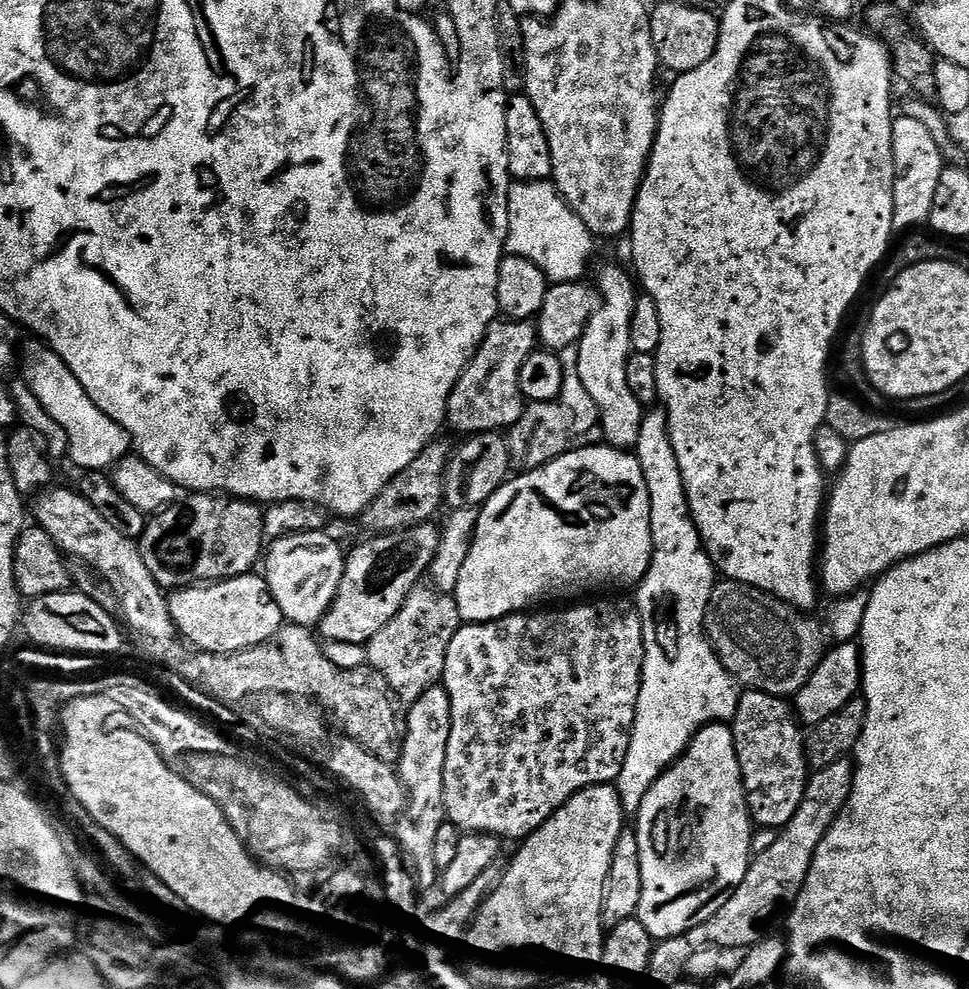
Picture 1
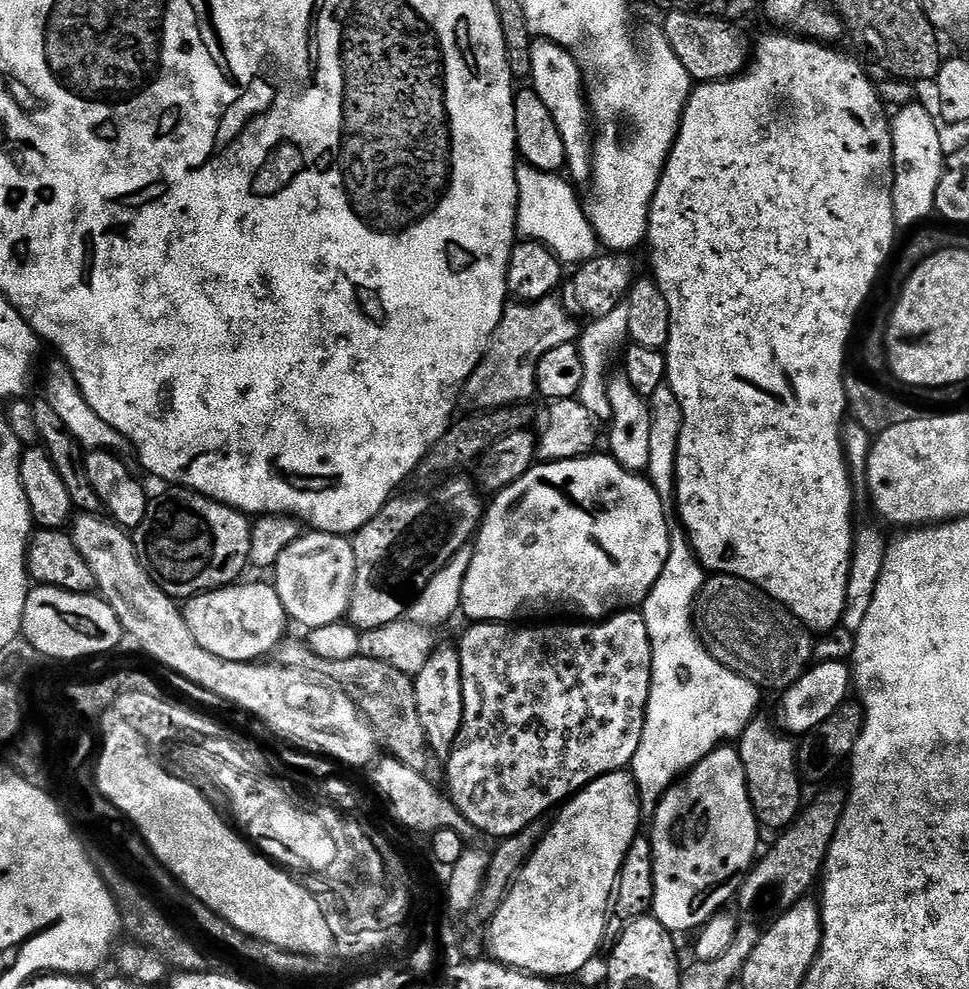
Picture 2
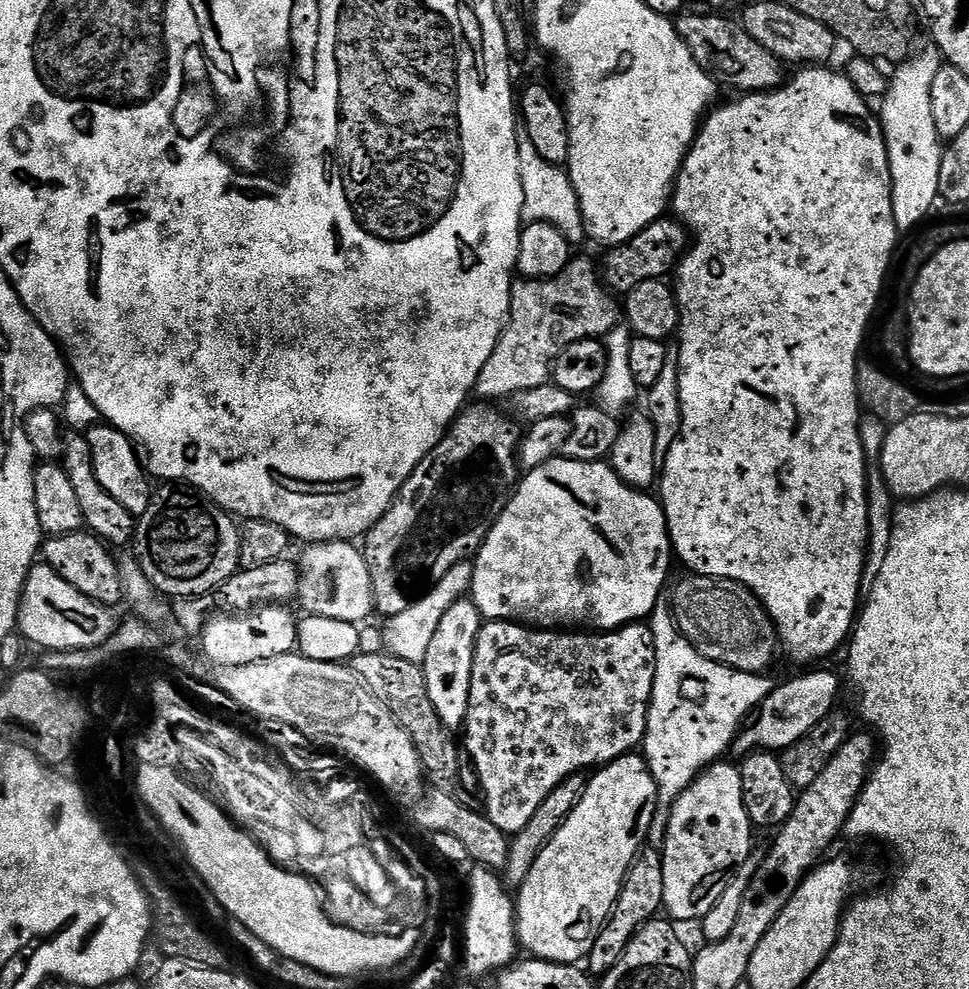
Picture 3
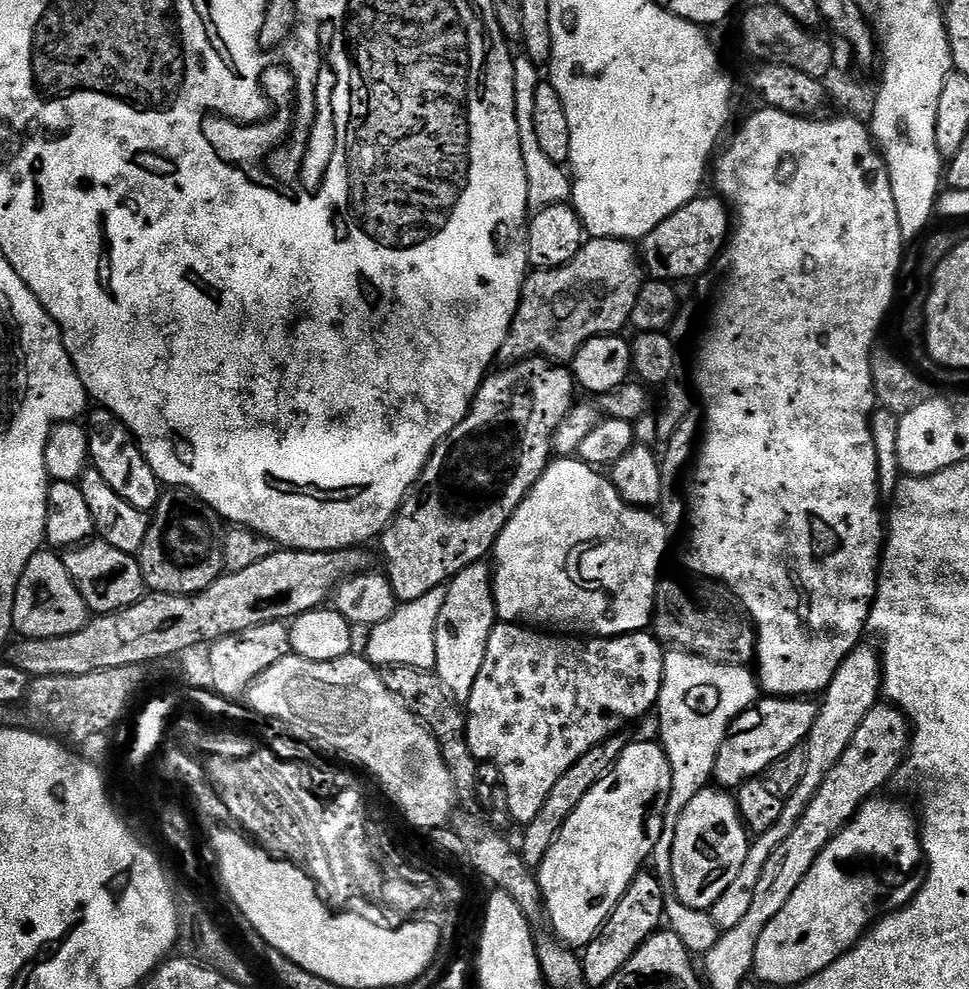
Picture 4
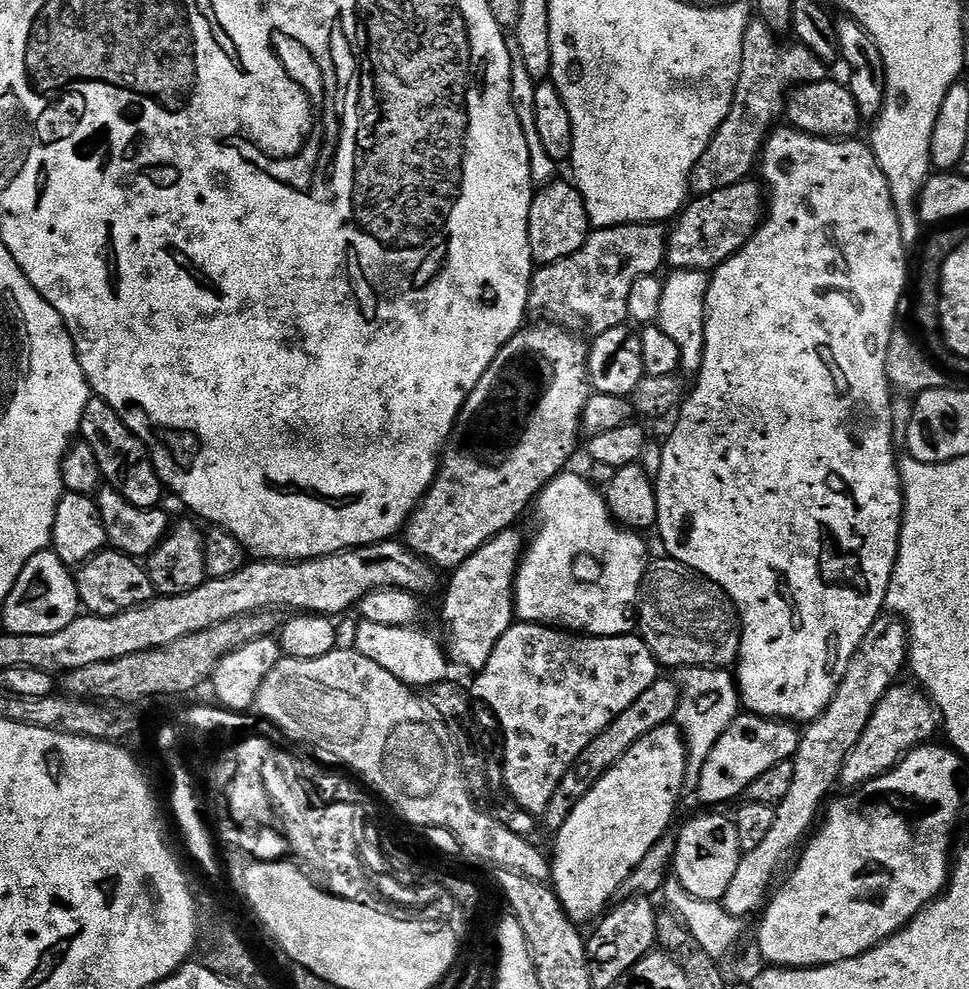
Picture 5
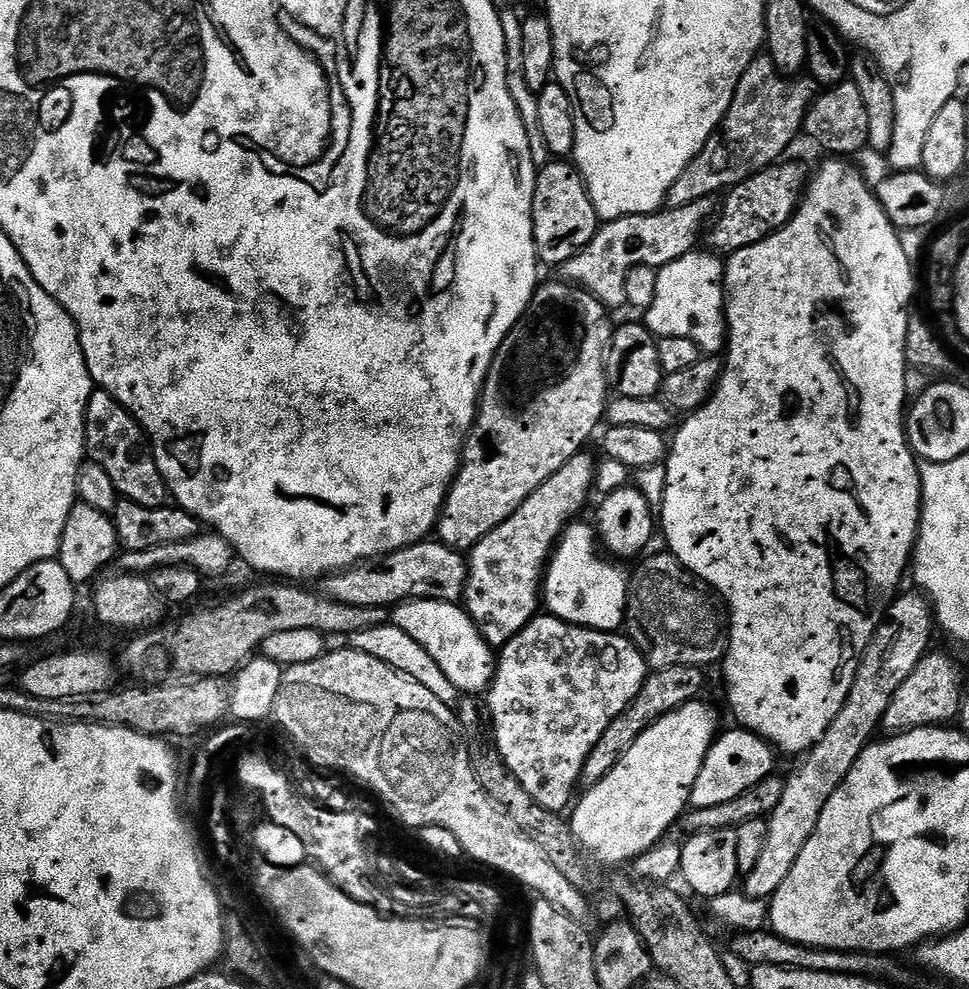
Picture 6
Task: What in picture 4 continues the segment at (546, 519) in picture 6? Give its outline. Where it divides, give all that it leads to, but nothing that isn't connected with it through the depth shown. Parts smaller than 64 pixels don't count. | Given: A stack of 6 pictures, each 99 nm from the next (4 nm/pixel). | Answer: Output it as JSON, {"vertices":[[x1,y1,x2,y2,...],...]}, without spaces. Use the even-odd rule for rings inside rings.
{"vertices":[[481,562,466,566,466,570,448,581,446,602,442,602,442,614,438,614,434,634,434,675,440,679,440,685,449,696,461,706,467,705,470,690,474,690,474,678,478,678,478,670,482,670,490,634,498,623,496,603,492,597,492,574,489,565,486,565]]}

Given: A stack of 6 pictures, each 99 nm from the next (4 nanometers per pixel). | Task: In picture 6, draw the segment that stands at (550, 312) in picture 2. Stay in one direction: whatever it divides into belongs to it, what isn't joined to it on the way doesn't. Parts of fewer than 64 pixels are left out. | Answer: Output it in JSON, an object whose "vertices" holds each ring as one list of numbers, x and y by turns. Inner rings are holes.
{"vertices":[[707,196,698,198,698,202,690,202,690,206,665,206,659,212,623,216,601,223,592,241,562,265,563,279,587,290,609,310,624,308,627,305,626,278,629,270,632,267,652,267,659,270,693,251,699,245,696,244,699,240,701,243,702,233,713,219,717,208,717,201]]}

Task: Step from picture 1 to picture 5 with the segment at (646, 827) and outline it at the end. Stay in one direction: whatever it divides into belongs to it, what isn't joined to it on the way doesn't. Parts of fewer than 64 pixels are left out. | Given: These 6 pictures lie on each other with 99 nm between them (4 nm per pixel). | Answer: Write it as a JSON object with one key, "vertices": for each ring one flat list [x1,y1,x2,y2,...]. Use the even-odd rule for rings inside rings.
{"vertices":[[696,816,676,836,674,875,694,899,720,902,734,878,734,870,738,870,741,855,738,830,729,817]]}

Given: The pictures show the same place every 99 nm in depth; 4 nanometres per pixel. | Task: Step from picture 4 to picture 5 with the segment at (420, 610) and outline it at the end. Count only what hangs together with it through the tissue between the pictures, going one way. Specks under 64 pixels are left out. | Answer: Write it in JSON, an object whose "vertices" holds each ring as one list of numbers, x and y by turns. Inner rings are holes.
{"vertices":[[361,619,357,626,355,651,360,652,362,658,370,658,370,662,378,662,382,670,394,674,394,678,413,690,427,690,450,676,450,660,441,641,439,644,430,633,423,632,420,626,378,626,378,622]]}

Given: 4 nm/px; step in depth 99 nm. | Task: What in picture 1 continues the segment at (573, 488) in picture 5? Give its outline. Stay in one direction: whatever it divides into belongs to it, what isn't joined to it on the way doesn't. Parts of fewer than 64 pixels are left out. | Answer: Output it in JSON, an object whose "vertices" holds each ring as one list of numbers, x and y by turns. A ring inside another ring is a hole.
{"vertices":[[603,443,596,444,593,448,576,448,559,456,556,460,551,460,549,464,543,464,540,468,535,468,533,472,521,472,513,475,511,479,503,484,490,499,482,505,480,508,480,517,478,518,478,526,476,527,476,533,472,539,472,545,470,546,470,554,466,554,466,563,462,566,462,574,458,574,458,586,454,593,454,597,458,604,458,610,461,612,461,618,464,622,469,624,488,624,491,620,500,620,503,616,511,616,513,614,523,613,525,610,531,609,533,606,540,606,543,600,564,600,560,602,568,602,573,598,584,598,587,592,592,592,595,588,629,588,629,590,635,589,643,580,644,576,650,570,650,562,652,561,652,530,650,528,650,494,646,490,646,478,642,474,642,466,638,462,638,458,631,451,621,450,619,448,613,448,611,446,605,446]]}

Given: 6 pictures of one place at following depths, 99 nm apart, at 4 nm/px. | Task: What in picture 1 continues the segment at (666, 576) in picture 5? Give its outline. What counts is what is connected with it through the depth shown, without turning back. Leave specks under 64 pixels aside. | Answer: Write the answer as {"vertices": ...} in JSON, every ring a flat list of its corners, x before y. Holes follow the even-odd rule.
{"vertices":[[727,578,721,579,710,594,704,632,732,679,753,692,795,697,826,655,825,625,812,614,754,586]]}

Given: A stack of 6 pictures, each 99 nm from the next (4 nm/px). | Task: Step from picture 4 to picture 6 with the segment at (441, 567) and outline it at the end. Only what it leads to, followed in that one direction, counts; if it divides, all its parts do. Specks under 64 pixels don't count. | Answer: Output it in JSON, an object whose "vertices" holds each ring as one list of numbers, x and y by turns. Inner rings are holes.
{"vertices":[[557,278,549,284,541,283,532,296,532,301,528,304,528,309,520,316,519,322,508,331,508,336,502,342,502,346,496,351,495,358,492,359,492,365,488,371,488,377,484,379,484,390,480,393,480,402,478,405,478,415,472,429,468,431,464,442,464,454,460,458,460,468,456,471,456,479,453,480,451,488,448,490,448,496,444,499,444,509,440,512,440,520,437,522,434,532,441,544,450,546,458,552,467,553,490,530,502,526,546,478,558,474,570,458,574,458,585,447,584,443,591,438,599,426,600,420,605,419,606,405,610,399,610,389,608,387,608,375,604,373,604,357,608,354,608,343,612,340,614,324,608,321,610,316,609,309,605,308,600,300,591,296,584,288,579,288,576,284,570,284,563,279]]}

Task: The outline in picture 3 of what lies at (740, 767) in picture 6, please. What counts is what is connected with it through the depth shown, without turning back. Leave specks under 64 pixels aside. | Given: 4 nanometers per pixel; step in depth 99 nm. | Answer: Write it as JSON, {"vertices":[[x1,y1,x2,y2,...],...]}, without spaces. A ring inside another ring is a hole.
{"vertices":[[808,672,805,676,796,676,793,680,786,681,785,684,777,683,773,687,772,693,756,707,755,712,748,717,746,723,737,732,735,740,732,741,731,755,734,754,736,758,743,758,752,752,761,750,779,753,785,748,794,746,794,742,798,742,798,738,810,734,810,730,814,726,818,726,818,722,822,722,822,718,826,718,826,714,834,711,837,707,836,699,839,696,840,680,832,672]]}

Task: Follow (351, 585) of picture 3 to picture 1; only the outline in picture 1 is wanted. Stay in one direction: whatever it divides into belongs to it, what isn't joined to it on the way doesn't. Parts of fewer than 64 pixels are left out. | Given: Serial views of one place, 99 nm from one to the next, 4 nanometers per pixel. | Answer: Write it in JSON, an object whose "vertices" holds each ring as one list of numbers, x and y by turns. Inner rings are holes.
{"vertices":[[327,531,300,532,296,536,283,536,281,540,273,540,267,545,262,560,262,575,285,621,319,625,336,597,342,582,346,552,340,549,334,537,328,535]]}

